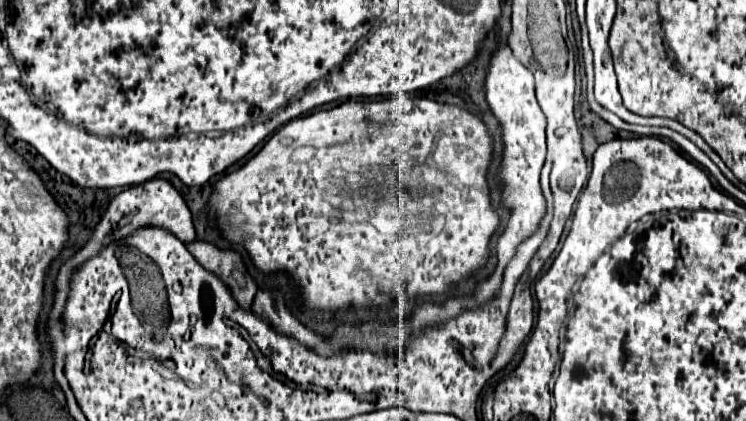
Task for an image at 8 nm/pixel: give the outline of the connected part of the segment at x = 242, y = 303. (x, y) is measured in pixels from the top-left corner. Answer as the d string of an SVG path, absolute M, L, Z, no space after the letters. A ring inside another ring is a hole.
M208 242L188 244L188 250L208 272L218 276L228 286L232 298L238 302L240 308L250 310L258 288L256 288L252 276L246 272L244 260L238 252L218 250L216 246L212 246Z

